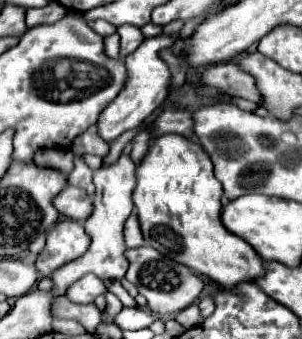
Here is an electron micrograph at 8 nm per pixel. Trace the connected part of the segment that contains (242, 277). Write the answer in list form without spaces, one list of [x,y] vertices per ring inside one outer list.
[[[183,134],[153,138],[153,144],[135,168],[135,180],[133,204],[147,246],[189,266],[195,274],[213,278],[227,290],[239,282],[253,282],[253,278],[263,274],[265,262],[259,254],[221,224],[221,182],[213,176],[211,158],[207,158],[197,140]]]

